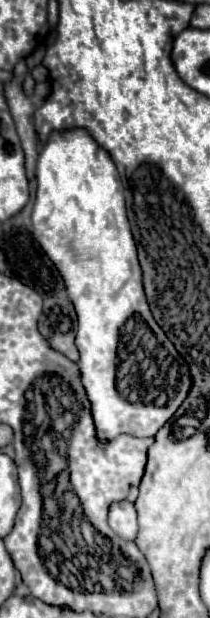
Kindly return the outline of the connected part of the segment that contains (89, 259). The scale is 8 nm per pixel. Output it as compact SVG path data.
M81 128L55 132L41 148L37 160L37 198L33 206L33 236L57 266L69 300L79 318L75 346L79 350L81 382L91 402L91 416L101 446L121 434L155 436L175 414L191 386L187 362L179 358L171 340L153 318L147 318L149 302L143 290L143 272L137 260L137 246L129 228L123 186L109 154Z

